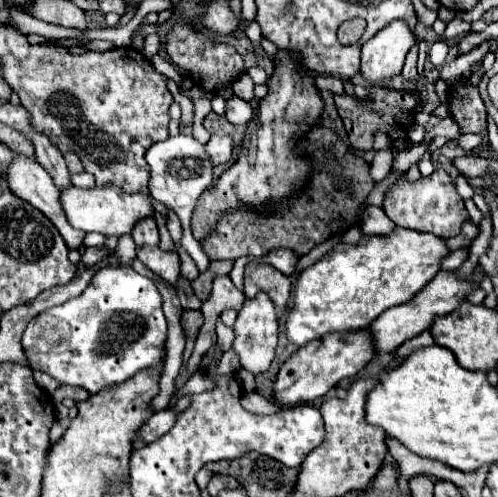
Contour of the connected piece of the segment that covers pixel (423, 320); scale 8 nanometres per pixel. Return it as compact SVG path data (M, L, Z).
M440 270L420 292L416 292L416 296L410 302L404 302L402 306L392 306L390 310L380 314L380 318L376 318L372 322L370 332L372 332L372 338L374 338L376 354L384 354L384 352L390 352L390 350L398 348L404 340L414 338L420 332L428 330L436 316L444 316L448 312L454 312L456 306L460 306L460 302L466 300L466 296L480 286L480 280L482 280L482 276L476 270L472 272L470 278L460 278L456 272Z

